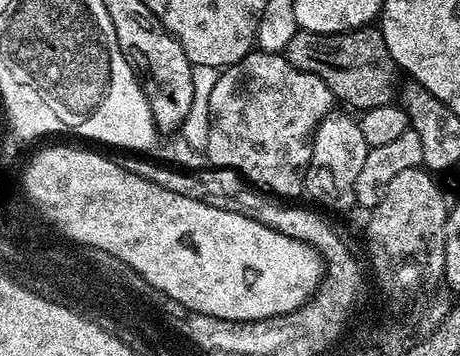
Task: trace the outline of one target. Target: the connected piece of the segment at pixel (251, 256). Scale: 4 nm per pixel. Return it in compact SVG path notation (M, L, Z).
M44 146L39 149L41 152L36 157L31 157L32 165L28 168L28 173L24 176L24 188L28 191L28 196L69 236L76 246L85 248L97 248L120 259L126 266L140 275L141 281L147 287L151 288L153 293L177 300L183 307L204 308L204 312L215 312L215 317L227 317L230 320L239 322L251 322L253 320L269 320L271 316L280 316L290 314L292 311L298 311L315 294L320 291L321 281L326 275L326 265L324 257L320 255L306 241L300 241L293 236L287 236L262 222L256 222L243 212L231 212L218 206L210 206L205 200L198 197L187 197L178 194L175 187L166 184L156 184L153 180L147 180L141 176L136 176L132 172L124 169L123 163L115 164L112 160L107 160L104 156L99 156L96 152L87 152L84 148L73 146L62 148L59 146Z

